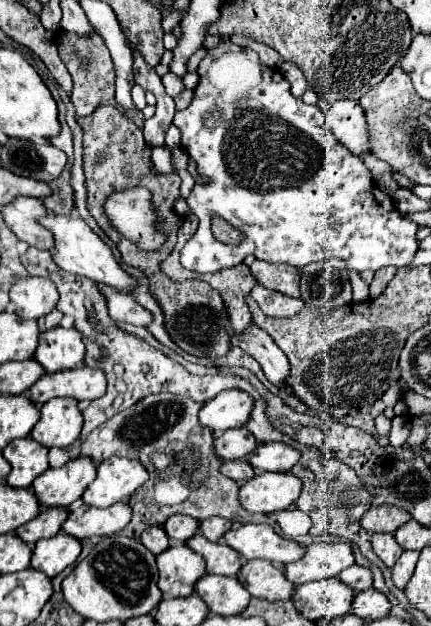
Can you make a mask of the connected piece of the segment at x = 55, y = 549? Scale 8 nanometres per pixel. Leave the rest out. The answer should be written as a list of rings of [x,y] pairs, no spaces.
[[[56,534],[48,540],[40,540],[32,548],[30,568],[44,572],[48,578],[54,578],[64,568],[72,566],[80,556],[80,540],[68,538],[68,534]]]

